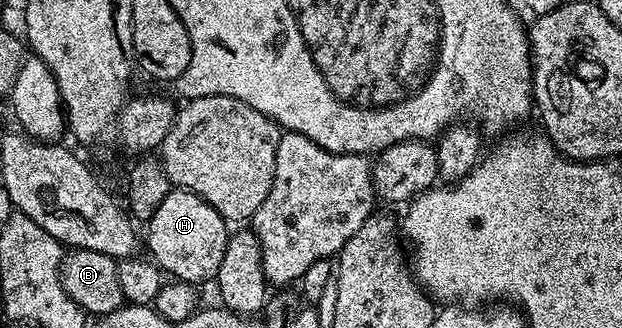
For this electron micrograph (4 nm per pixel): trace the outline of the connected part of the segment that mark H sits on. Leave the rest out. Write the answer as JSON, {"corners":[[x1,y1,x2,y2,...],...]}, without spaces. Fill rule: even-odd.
{"corners":[[173,189,165,197,165,201,161,201,157,213,146,220,145,227,145,247,151,250,150,258,172,280,196,285,210,284,214,280,217,269,221,269,221,257,225,257,229,224,200,195,192,191]]}

